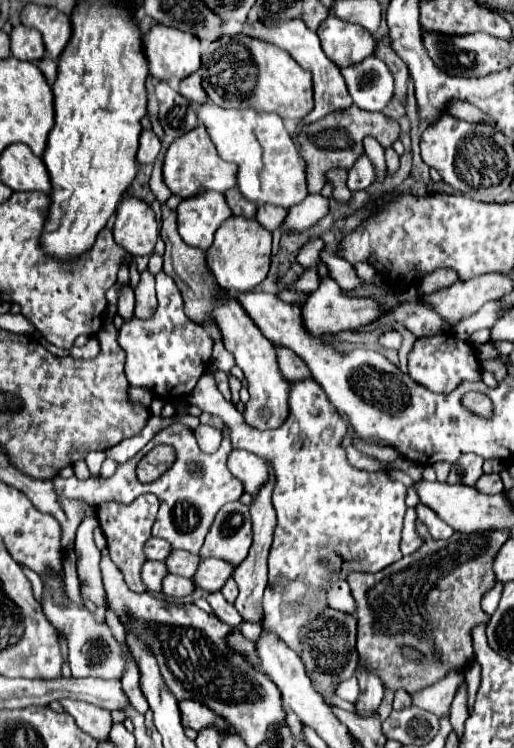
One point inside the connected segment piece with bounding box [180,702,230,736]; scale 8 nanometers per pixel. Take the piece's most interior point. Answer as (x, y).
(195, 715)

